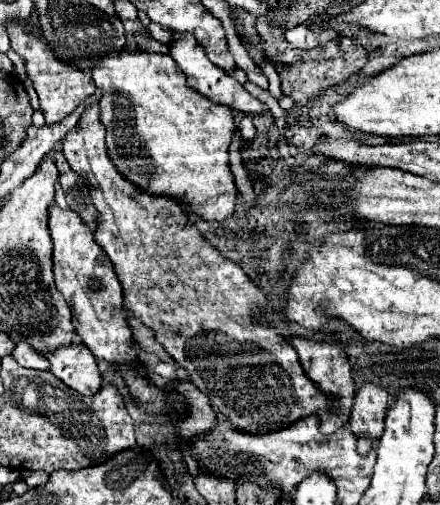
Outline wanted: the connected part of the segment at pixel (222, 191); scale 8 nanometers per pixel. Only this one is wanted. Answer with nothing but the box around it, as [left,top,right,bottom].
[91,46,239,222]

